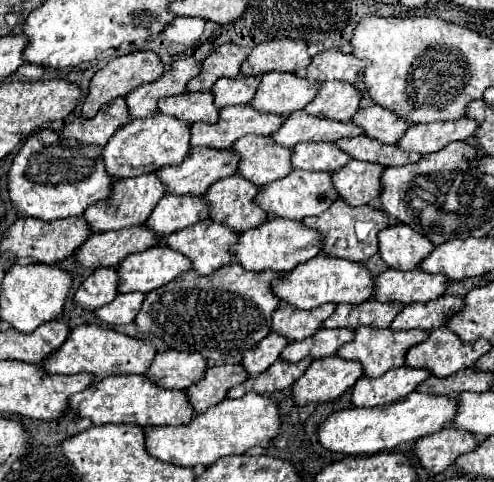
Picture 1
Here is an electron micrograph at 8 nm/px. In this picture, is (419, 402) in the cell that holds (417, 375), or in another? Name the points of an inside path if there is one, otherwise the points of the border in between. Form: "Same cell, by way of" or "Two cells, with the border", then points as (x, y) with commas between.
Two cells, with the border (351, 407), (368, 408), (395, 403), (416, 390)

